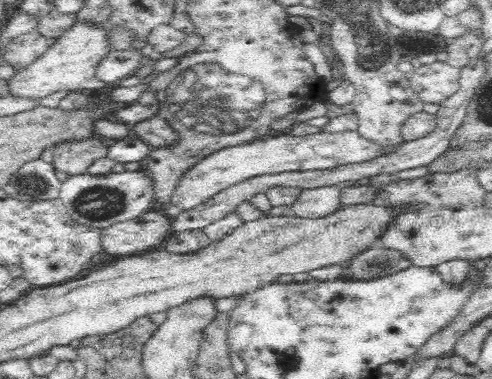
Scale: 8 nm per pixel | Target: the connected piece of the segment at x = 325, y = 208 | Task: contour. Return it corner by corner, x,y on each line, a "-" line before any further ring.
334,185
302,191
299,201
292,207
295,217
320,220
335,215
345,208
340,202
340,189

